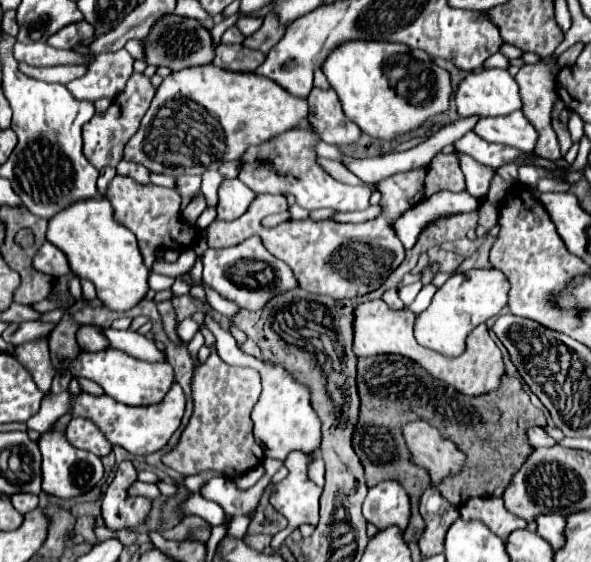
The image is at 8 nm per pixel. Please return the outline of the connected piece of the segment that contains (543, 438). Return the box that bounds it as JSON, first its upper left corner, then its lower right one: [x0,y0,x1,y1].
[527,426,557,448]

